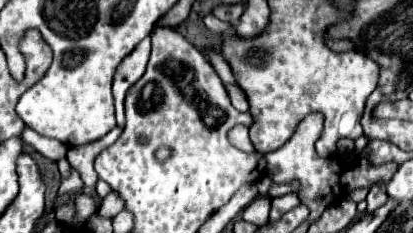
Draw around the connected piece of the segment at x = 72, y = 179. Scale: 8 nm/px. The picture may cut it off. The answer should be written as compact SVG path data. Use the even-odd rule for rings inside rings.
M71 169L69 177L65 177L65 179L61 181L59 195L61 195L61 193L71 193L71 191L75 191L75 189L81 189L81 187L83 187L83 183L81 183L81 177L77 175L77 171L73 171L73 169Z

